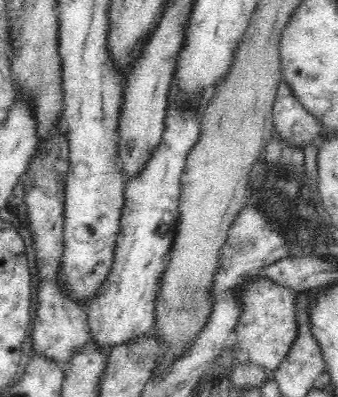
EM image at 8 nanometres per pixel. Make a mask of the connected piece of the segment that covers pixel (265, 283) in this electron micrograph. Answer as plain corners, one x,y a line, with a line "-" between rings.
243,276
238,280
233,289
235,297
241,301
241,314
233,326
231,343
237,350
249,354
249,362
267,370
277,370
298,334
297,307
293,299
295,291
264,276

